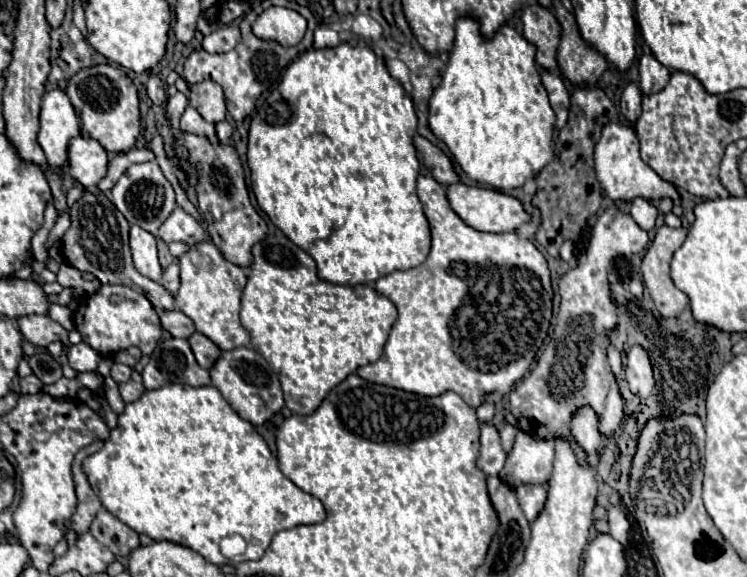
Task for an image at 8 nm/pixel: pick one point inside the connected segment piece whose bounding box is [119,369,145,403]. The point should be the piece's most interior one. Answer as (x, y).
(131, 390)

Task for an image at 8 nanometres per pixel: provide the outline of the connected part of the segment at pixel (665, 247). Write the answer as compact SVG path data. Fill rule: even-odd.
M663 225L657 229L655 239L643 257L643 265L641 265L643 283L649 295L653 297L657 311L663 317L677 317L689 305L687 295L679 291L669 277L669 261L675 249L683 245L685 237L687 237L687 229L683 227L673 229Z

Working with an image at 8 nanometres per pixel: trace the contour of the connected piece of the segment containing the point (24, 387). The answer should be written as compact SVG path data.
M35 375L21 377L19 385L21 385L21 393L39 393L43 389L43 383Z

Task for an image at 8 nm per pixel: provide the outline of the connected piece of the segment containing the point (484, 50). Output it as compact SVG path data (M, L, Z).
M459 19L455 45L449 53L441 85L429 101L429 127L435 137L447 145L465 175L481 185L489 185L497 191L509 191L523 187L529 177L537 177L539 171L553 159L555 113L539 77L535 47L507 25L503 25L491 39L485 39L479 33L475 19Z

